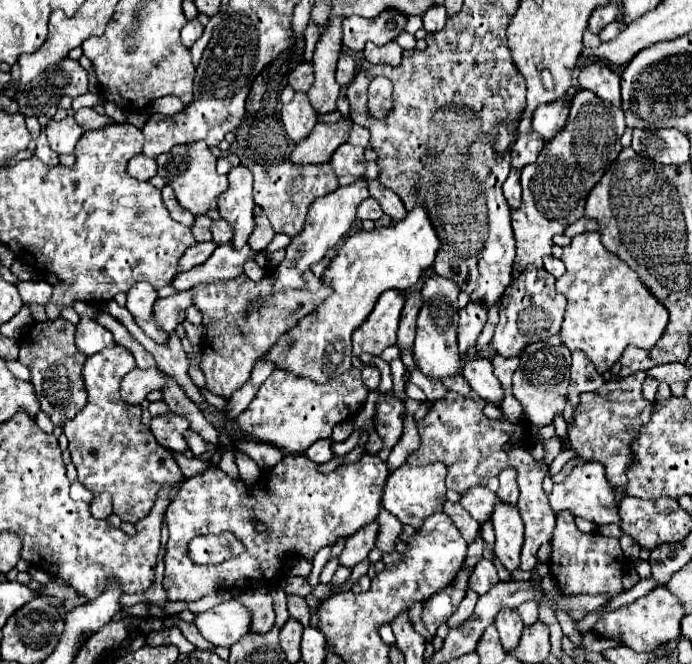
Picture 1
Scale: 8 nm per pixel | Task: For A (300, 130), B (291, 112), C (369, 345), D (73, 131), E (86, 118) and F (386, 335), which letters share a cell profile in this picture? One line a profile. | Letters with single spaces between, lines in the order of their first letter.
A B
C F
D
E

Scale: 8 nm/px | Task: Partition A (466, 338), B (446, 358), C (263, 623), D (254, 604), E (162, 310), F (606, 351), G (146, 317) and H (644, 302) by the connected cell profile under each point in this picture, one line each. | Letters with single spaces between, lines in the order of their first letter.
A
B
C D
E
F H
G

